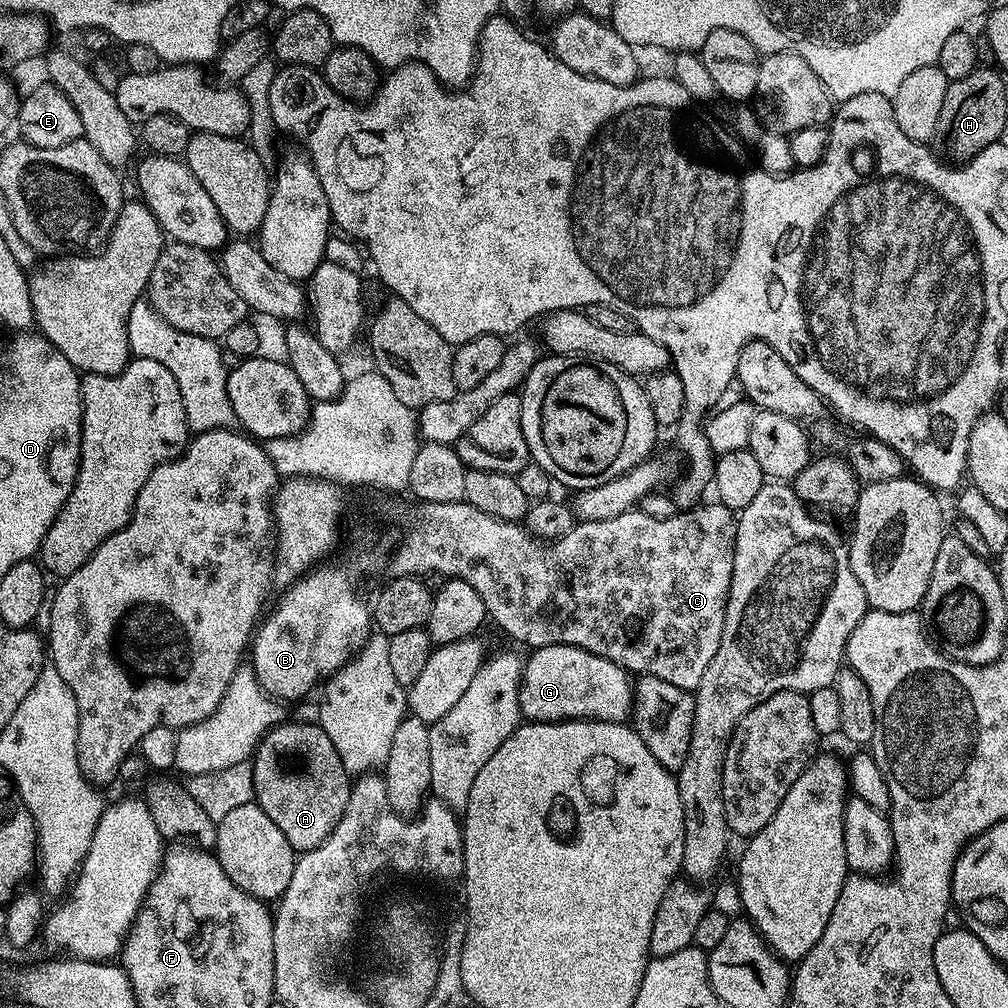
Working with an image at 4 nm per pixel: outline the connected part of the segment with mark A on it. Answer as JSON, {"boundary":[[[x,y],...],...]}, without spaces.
{"boundary":[[[277,724],[260,739],[250,763],[255,803],[286,834],[286,842],[290,842],[292,849],[299,854],[322,846],[334,826],[338,826],[346,802],[350,802],[353,781],[346,766],[342,766],[338,750],[334,750],[334,742],[326,738],[320,725]]]}

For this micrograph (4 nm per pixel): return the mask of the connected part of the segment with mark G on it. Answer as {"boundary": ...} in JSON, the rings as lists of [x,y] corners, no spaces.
{"boundary":[[[565,644],[538,648],[530,655],[525,661],[519,690],[520,712],[525,719],[537,723],[596,719],[622,724],[631,717],[634,684],[629,673],[617,663]]]}

